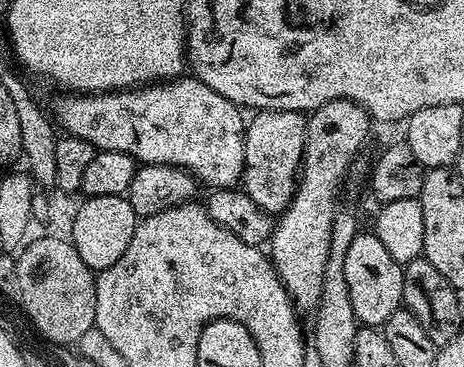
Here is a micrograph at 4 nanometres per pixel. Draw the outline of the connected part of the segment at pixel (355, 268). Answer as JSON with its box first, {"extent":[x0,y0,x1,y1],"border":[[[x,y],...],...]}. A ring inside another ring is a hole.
{"extent":[344,232,404,327],"border":[[[360,232],[344,256],[344,280],[348,280],[348,296],[352,296],[352,312],[363,326],[385,327],[388,316],[402,306],[404,292],[403,263],[392,260],[384,244],[372,232]]]}

